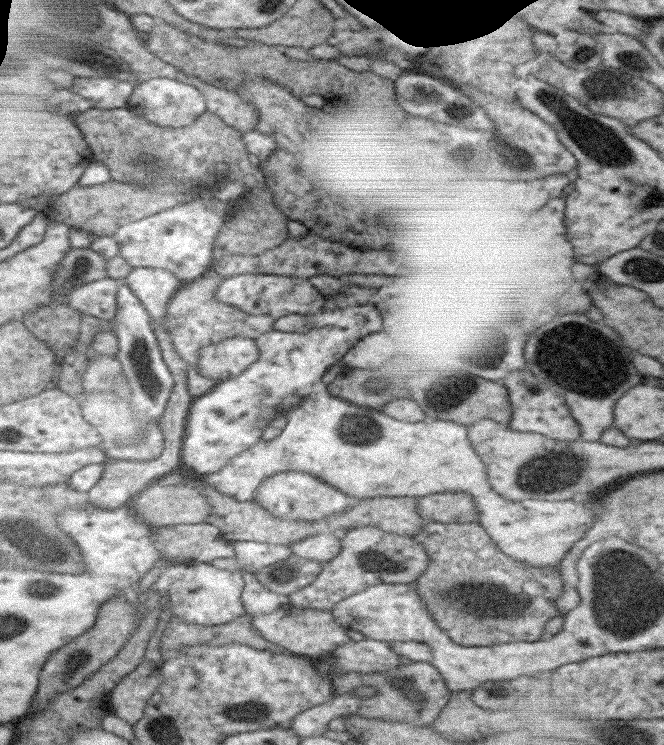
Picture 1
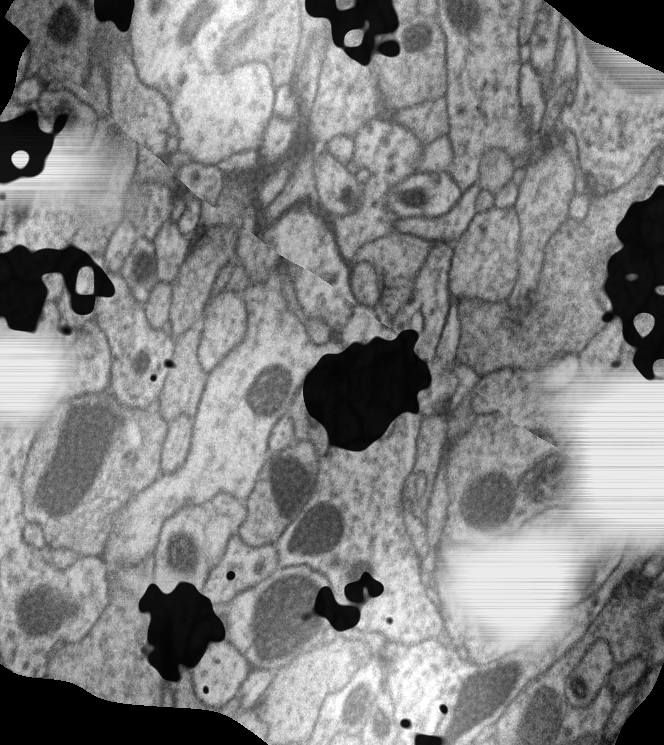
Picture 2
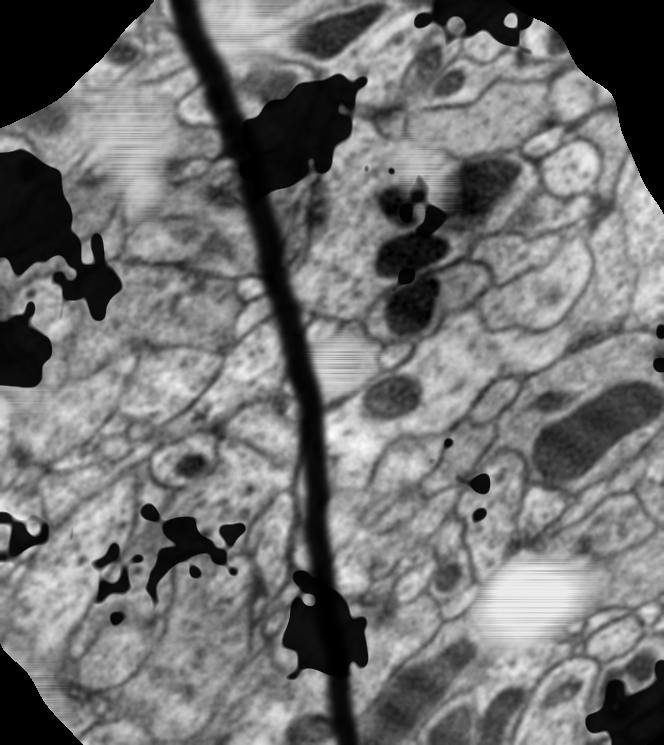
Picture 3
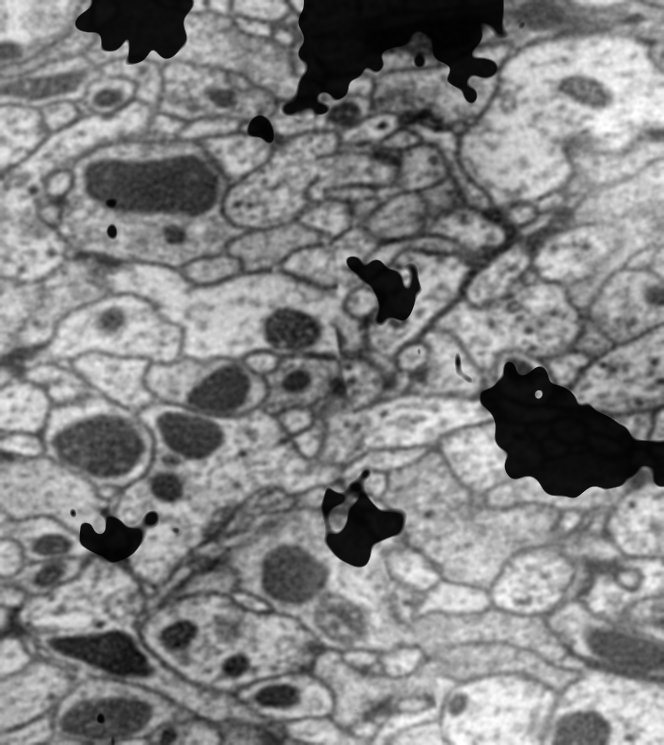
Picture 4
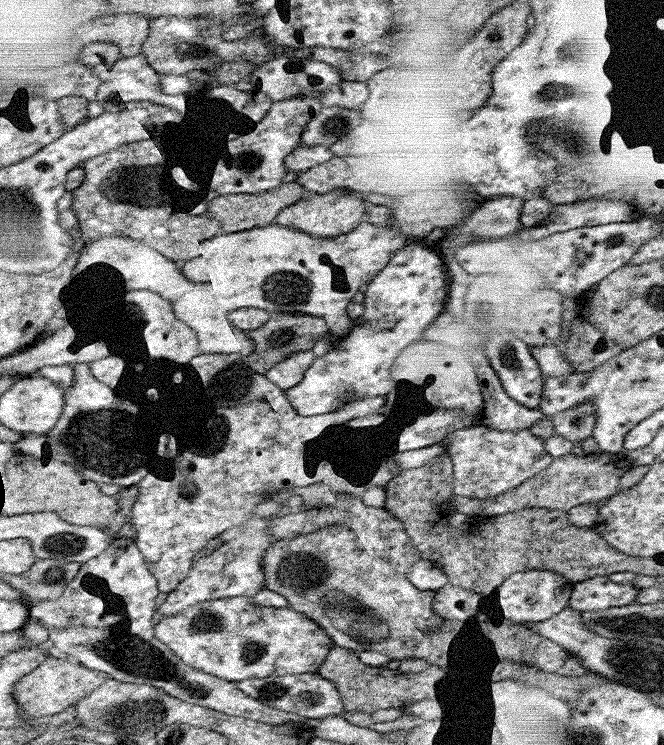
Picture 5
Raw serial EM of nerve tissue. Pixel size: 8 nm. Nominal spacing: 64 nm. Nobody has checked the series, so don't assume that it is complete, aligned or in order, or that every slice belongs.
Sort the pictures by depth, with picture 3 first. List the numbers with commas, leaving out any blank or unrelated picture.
3, 4, 2, 5, 1

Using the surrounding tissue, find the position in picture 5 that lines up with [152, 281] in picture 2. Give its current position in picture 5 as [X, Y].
[327, 135]

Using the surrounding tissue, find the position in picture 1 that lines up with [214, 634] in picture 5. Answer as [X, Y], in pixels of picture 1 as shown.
[522, 150]

